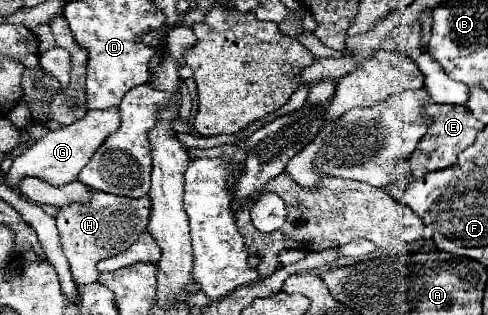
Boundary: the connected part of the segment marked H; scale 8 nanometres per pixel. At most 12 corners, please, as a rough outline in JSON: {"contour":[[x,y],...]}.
{"contour":[[93,191],[57,229],[75,285],[147,231],[151,199]]}

